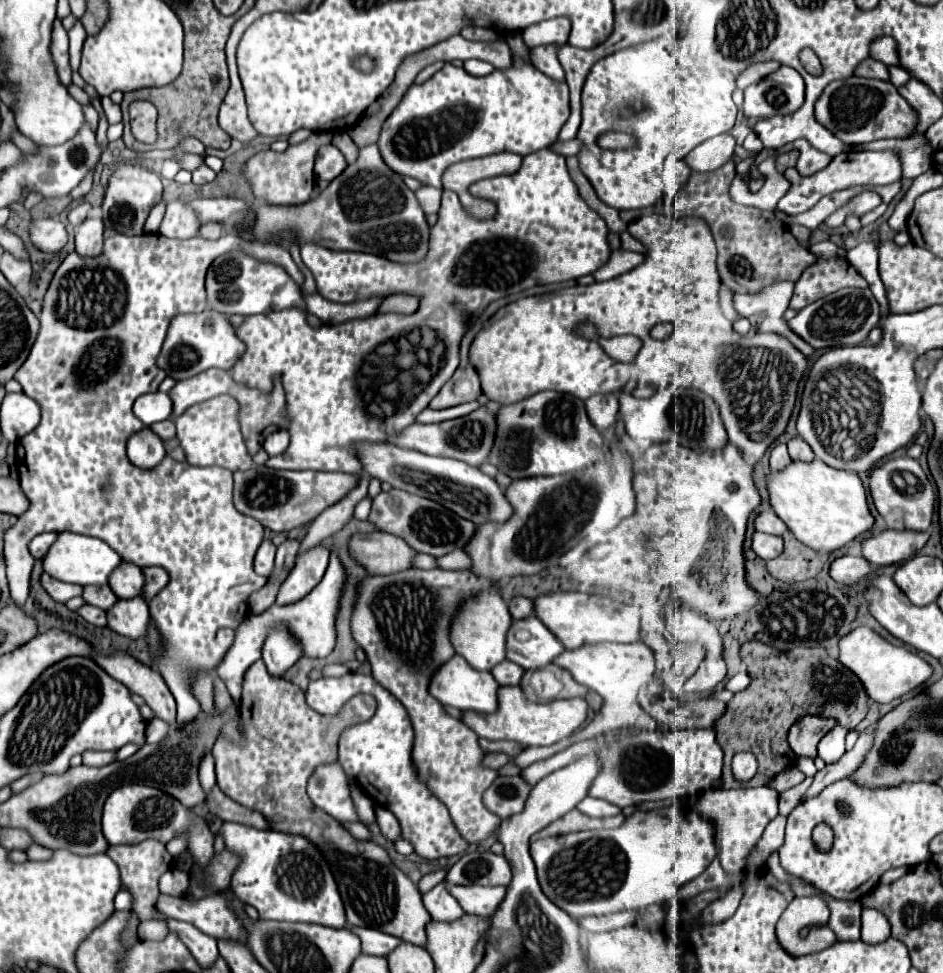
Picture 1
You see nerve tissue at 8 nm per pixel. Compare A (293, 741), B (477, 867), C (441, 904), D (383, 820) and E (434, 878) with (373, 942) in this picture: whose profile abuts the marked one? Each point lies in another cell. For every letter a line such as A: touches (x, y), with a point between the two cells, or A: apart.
A: touches (379, 930)
B: apart
C: apart
D: apart
E: apart

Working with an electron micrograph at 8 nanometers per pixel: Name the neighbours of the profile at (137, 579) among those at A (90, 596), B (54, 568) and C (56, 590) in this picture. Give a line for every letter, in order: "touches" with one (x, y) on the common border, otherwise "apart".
A: touches (113, 591)
B: touches (113, 571)
C: apart

